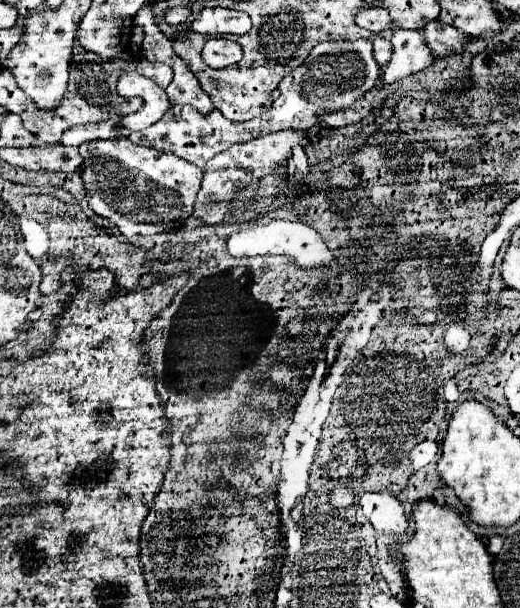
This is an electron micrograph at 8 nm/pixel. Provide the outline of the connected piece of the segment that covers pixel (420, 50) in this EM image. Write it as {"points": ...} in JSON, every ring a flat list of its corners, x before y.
{"points":[[394,28,390,42,394,46,394,52,382,76,384,84,398,82,408,74,424,70,434,60,434,54,428,50,428,46,424,46,424,38,420,38,418,30]]}

